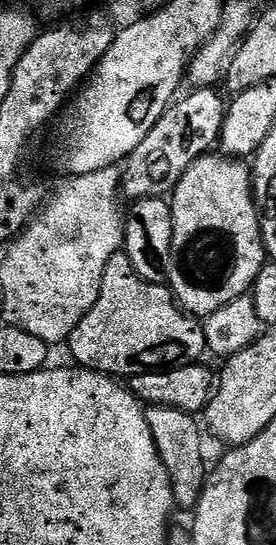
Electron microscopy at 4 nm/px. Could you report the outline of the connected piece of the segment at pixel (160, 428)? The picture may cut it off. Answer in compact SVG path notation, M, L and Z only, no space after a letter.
M147 406L145 421L151 430L155 453L163 462L173 488L175 505L180 511L194 511L203 495L203 485L209 477L209 466L203 463L203 438L199 435L196 415L186 414L177 408Z

